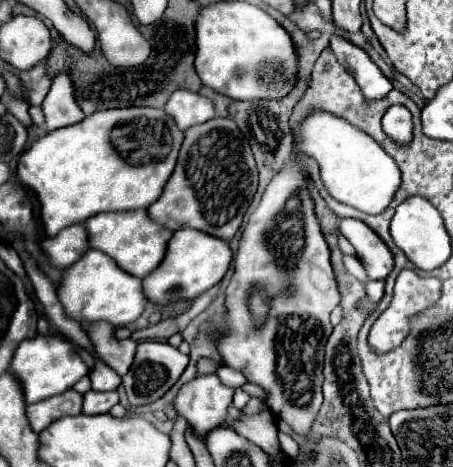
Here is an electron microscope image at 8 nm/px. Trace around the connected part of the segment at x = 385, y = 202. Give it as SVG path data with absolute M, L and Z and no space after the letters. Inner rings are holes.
M329 112L309 114L301 122L299 136L301 142L295 152L305 152L317 160L323 186L337 202L353 206L369 215L381 214L391 204L397 188L401 186L401 170L371 136ZM339 130L343 130L343 134L337 134Z

